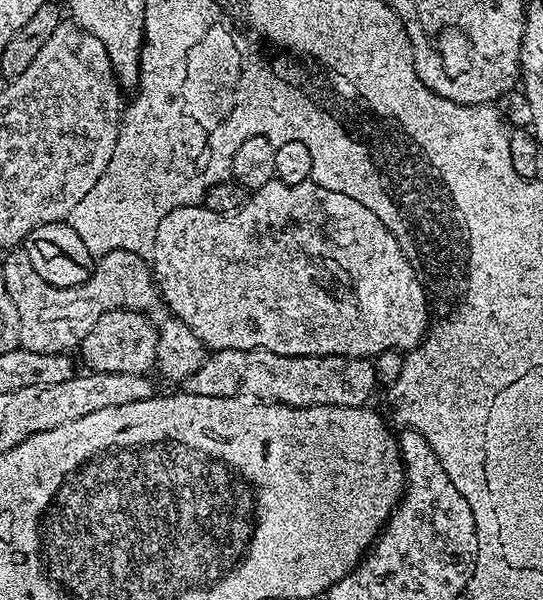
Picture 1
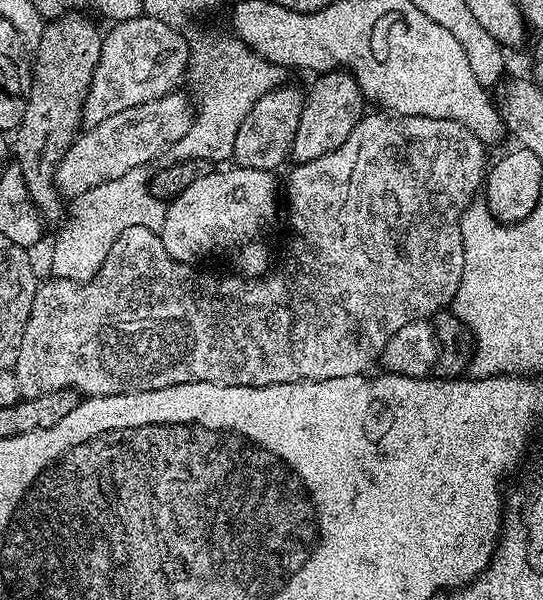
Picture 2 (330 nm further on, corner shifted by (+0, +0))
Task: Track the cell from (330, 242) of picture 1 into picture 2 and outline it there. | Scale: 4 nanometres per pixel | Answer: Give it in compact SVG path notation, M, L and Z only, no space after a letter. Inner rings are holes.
M228 167L232 168L225 172L213 170L198 178L198 182L186 186L180 196L173 198L165 207L162 230L158 235L162 246L166 246L166 254L170 254L172 260L196 266L201 263L199 260L208 260L211 256L232 256L233 262L241 268L237 269L245 277L263 276L269 271L270 263L268 264L268 248L260 241L260 235L276 220L276 203L281 203L282 188L279 183L276 185L276 172Z

